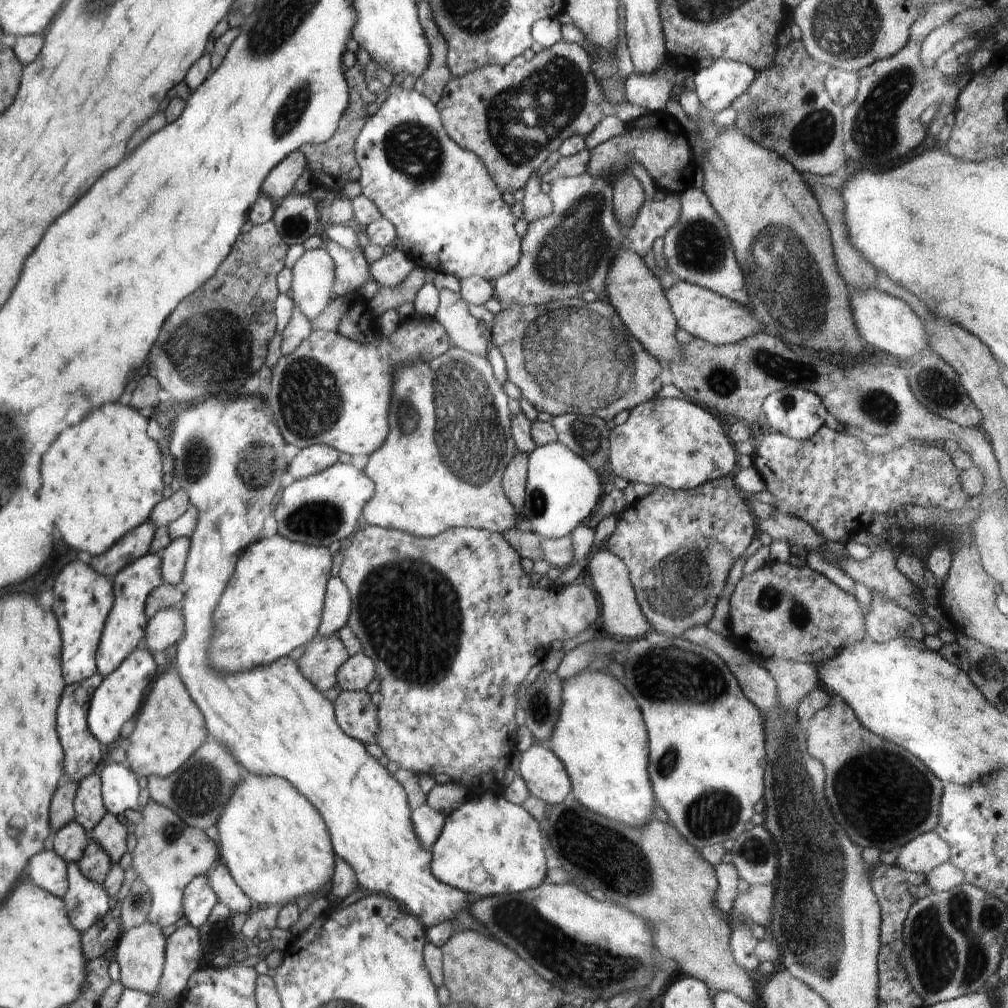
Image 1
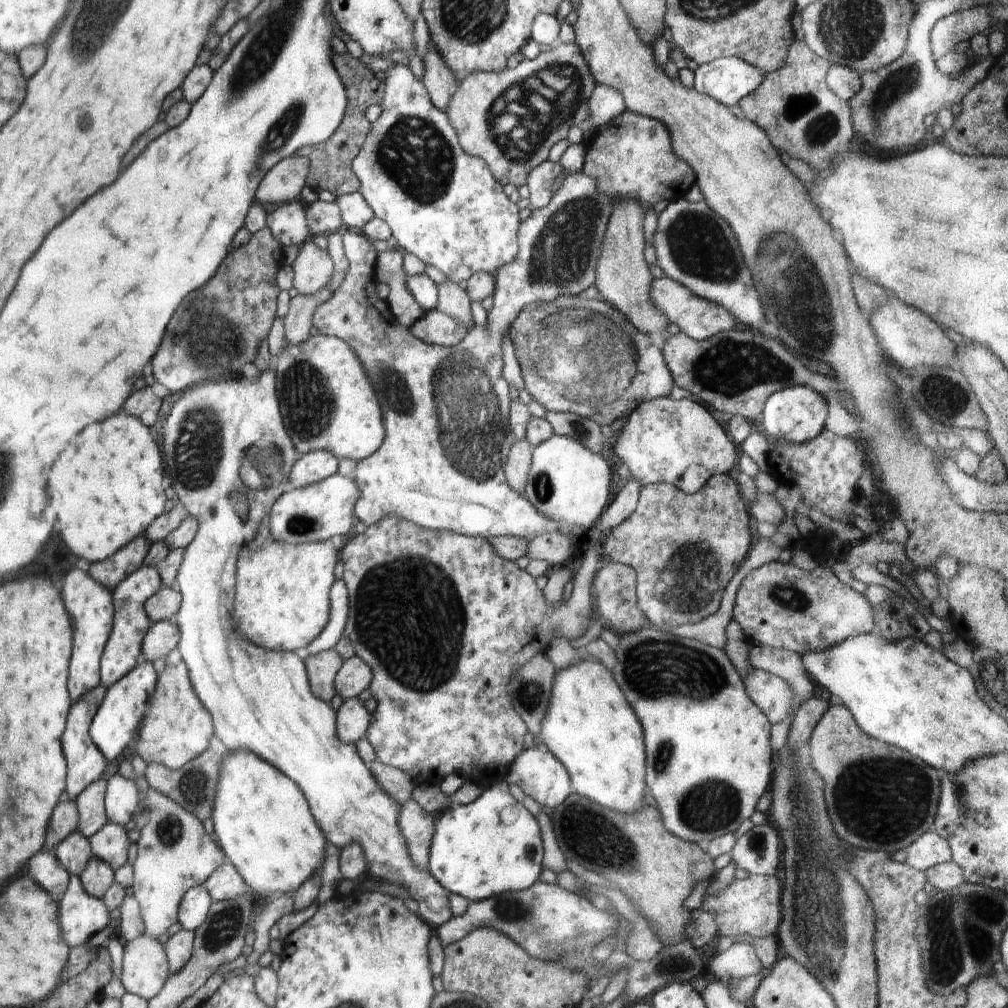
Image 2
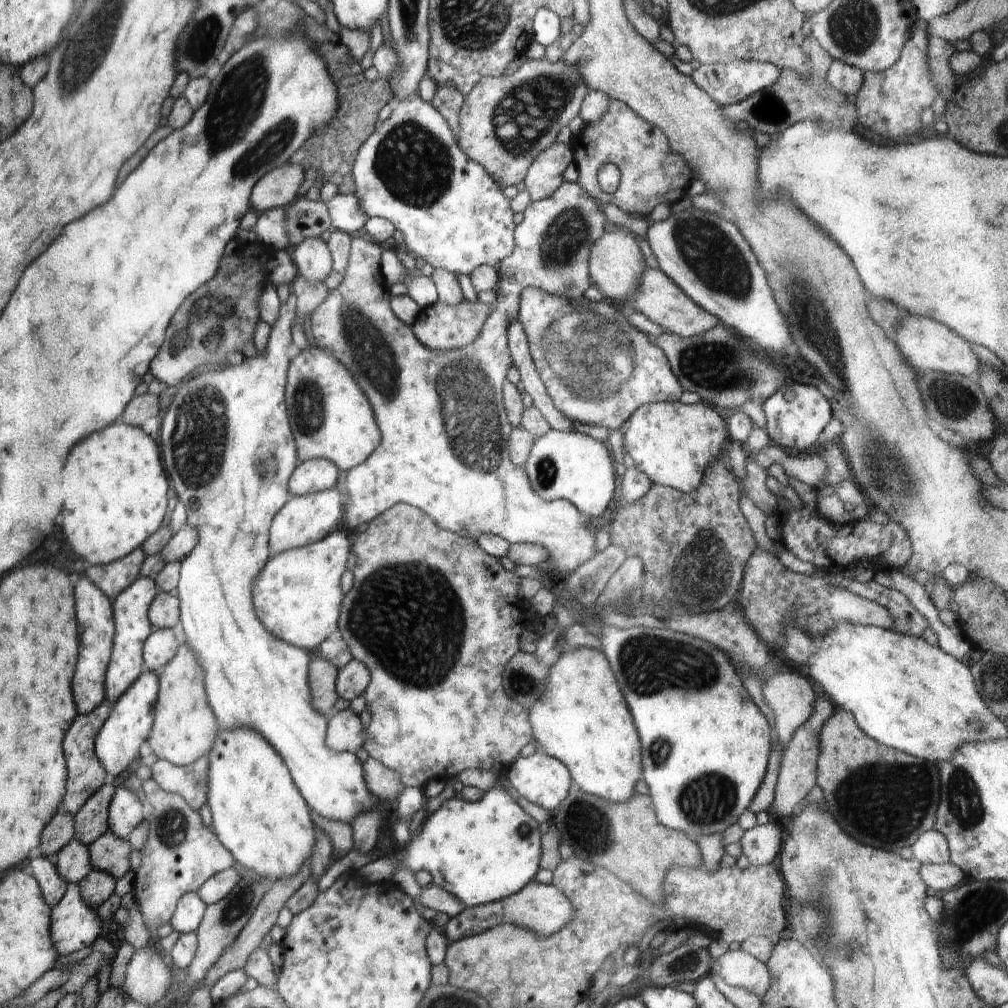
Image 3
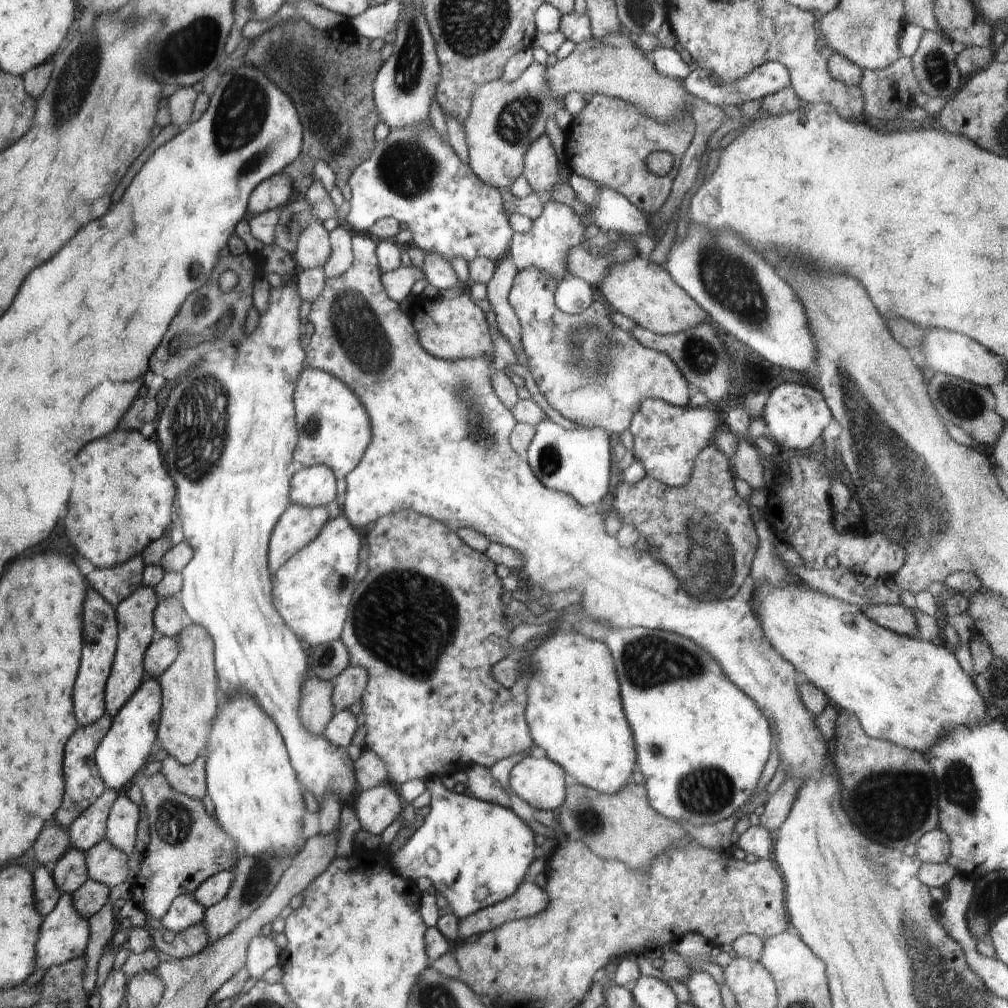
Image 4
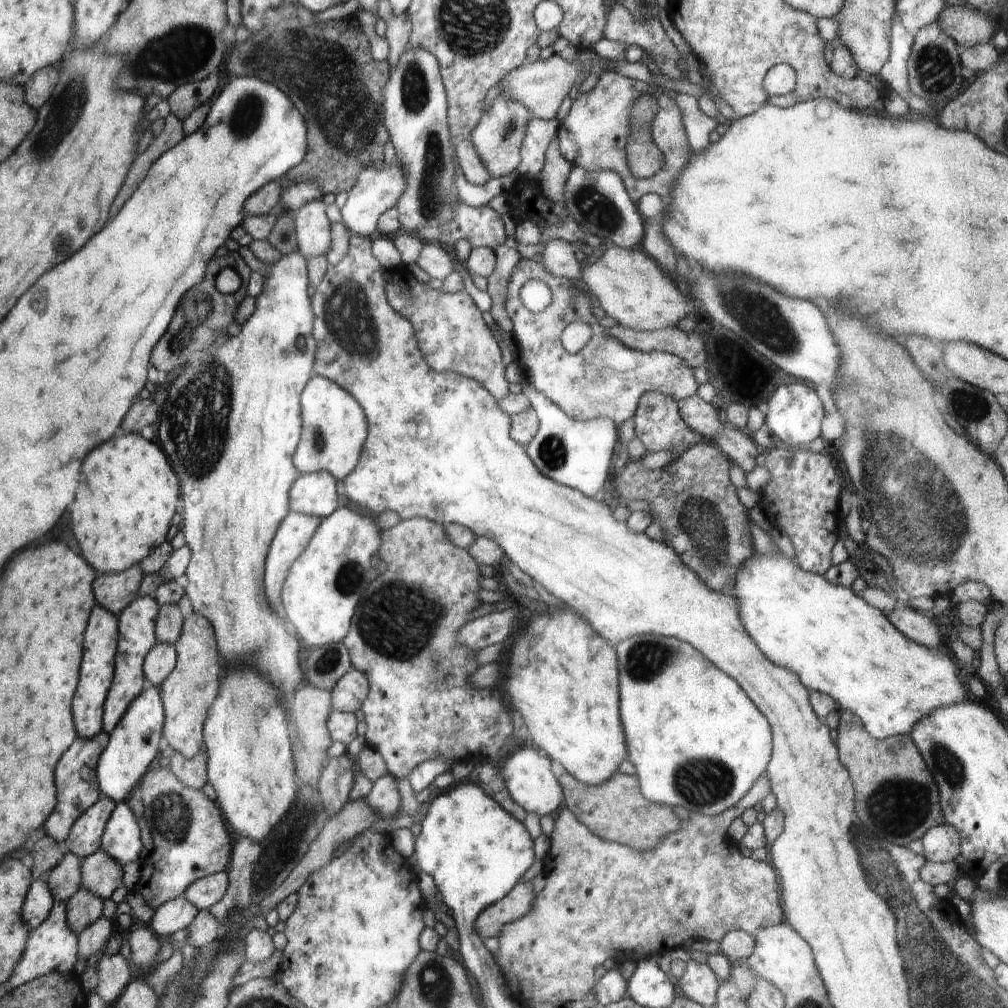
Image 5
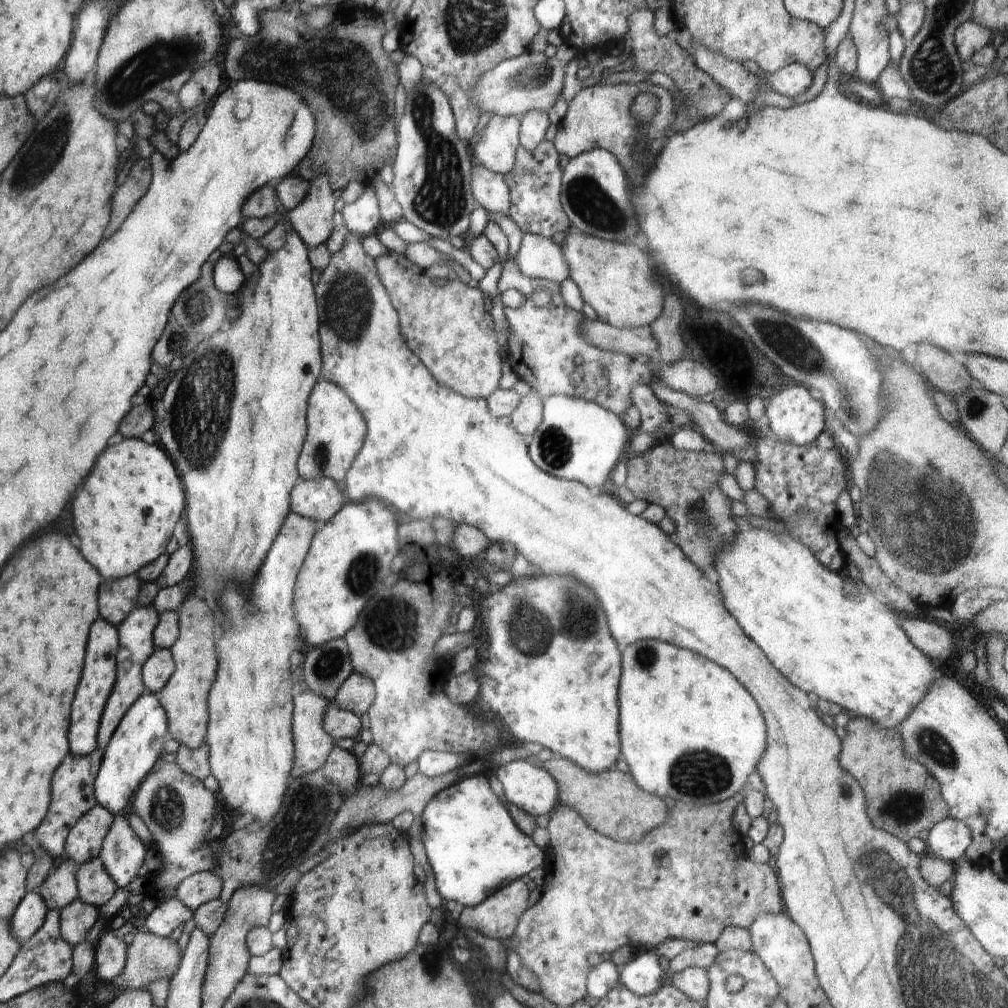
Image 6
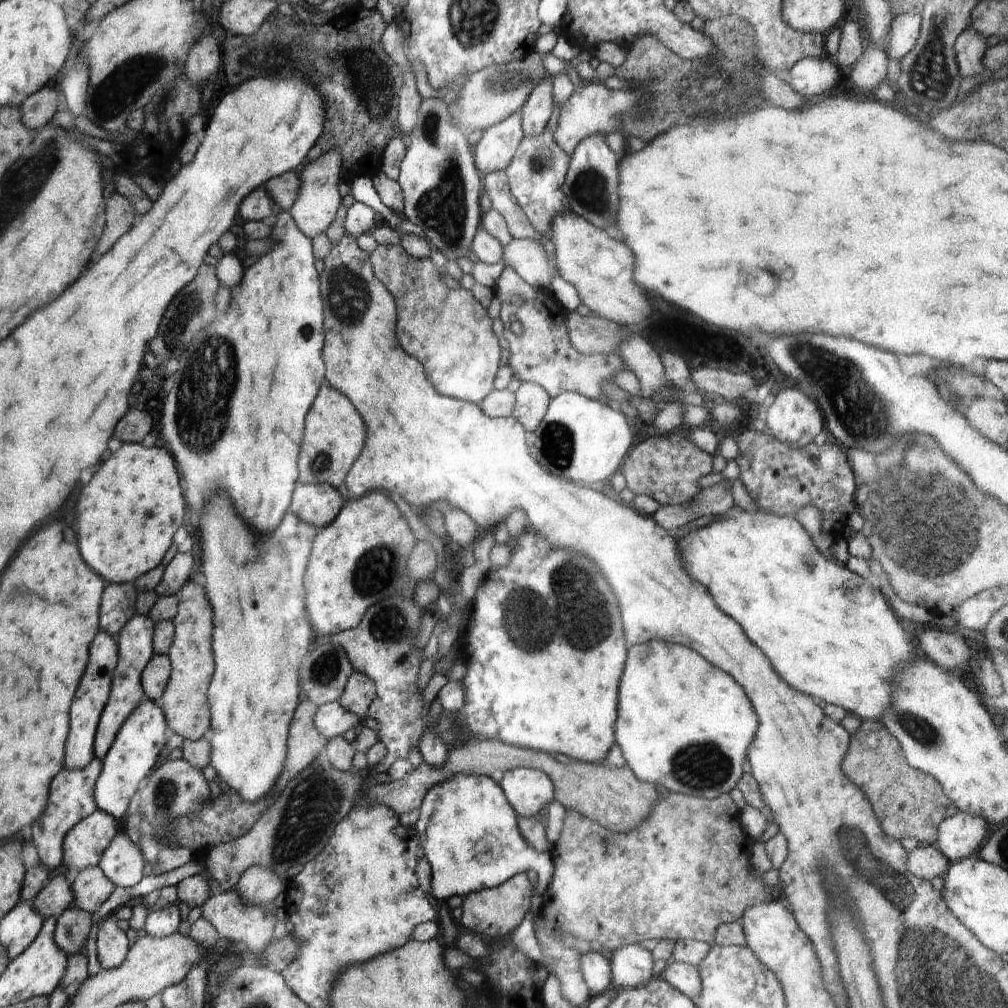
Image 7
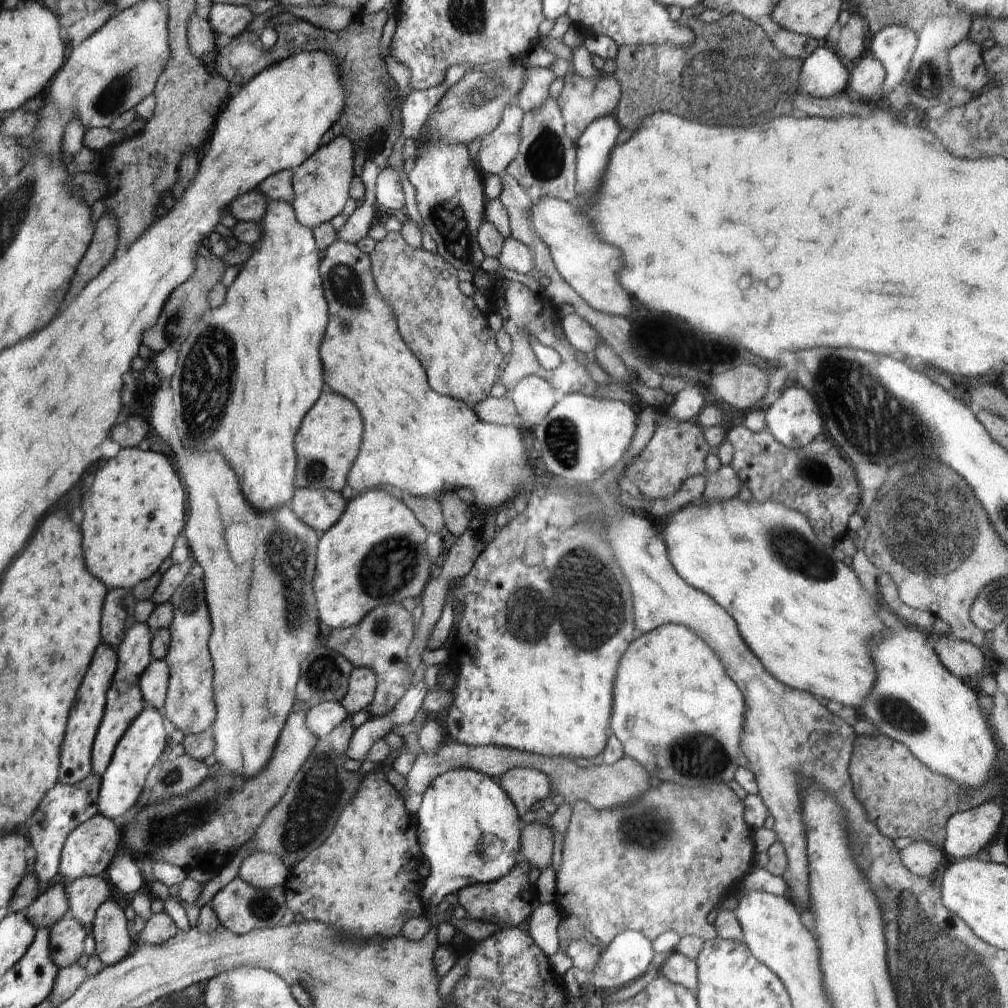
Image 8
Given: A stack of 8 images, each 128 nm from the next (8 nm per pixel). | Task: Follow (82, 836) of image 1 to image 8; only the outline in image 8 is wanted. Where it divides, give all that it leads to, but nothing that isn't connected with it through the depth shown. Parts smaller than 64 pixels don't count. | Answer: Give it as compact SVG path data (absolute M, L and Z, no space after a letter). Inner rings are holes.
M58 884L48 886L36 900L26 909L25 917L39 928L51 929L69 909L66 886Z

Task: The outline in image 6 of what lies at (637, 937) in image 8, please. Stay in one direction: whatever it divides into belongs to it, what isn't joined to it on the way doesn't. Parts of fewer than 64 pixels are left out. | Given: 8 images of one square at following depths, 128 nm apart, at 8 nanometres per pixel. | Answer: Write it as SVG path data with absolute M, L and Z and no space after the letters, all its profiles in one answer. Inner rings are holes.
M655 951L634 952L632 958L620 967L619 982L636 995L655 993L668 980Z

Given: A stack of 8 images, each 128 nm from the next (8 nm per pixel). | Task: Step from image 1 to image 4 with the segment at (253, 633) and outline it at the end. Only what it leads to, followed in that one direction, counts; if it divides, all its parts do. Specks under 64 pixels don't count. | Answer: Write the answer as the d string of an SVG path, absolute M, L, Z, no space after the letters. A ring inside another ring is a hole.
M336 511L333 517L325 524L325 527L318 533L310 544L299 550L288 562L285 562L273 576L272 594L275 609L298 637L298 640L307 647L313 649L316 645L332 642L341 638L341 632L346 624L348 605L350 604L353 592L358 580L360 549L364 536L358 532L347 520L347 516Z

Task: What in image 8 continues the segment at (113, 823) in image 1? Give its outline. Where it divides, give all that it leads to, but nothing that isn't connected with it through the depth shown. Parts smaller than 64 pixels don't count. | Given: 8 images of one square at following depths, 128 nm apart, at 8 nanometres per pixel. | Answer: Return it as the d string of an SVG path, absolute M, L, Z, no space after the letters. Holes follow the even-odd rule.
M102 875L77 878L66 888L70 912L83 927L92 929L98 908L114 892L109 880Z

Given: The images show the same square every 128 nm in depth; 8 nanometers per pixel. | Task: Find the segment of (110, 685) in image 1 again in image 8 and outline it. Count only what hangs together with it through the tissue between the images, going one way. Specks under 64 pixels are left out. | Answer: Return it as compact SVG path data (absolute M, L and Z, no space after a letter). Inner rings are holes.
M151 706L142 709L142 718L138 718L134 726L129 726L130 730L126 730L125 736L121 738L122 746L118 746L118 754L113 754L114 762L109 762L110 770L106 769L102 774L100 796L97 801L100 813L106 818L118 818L138 802L146 774L150 772L150 768L156 764L156 760L166 748L168 738L161 713Z

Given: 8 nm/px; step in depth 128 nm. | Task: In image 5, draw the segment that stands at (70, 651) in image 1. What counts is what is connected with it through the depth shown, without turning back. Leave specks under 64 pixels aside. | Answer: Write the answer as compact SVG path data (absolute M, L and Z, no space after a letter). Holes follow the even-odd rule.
M101 604L94 606L90 626L86 626L86 662L82 662L82 682L78 682L78 698L74 698L74 722L78 722L80 738L97 737L103 729L103 706L114 678L116 642L120 642L118 625L114 613Z

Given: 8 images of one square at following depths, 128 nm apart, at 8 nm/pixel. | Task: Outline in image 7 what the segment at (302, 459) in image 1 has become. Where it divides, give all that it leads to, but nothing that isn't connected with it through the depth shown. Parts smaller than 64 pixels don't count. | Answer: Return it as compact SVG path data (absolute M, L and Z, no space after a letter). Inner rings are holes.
M296 482L288 512L319 530L334 522L342 504L342 495L331 484Z

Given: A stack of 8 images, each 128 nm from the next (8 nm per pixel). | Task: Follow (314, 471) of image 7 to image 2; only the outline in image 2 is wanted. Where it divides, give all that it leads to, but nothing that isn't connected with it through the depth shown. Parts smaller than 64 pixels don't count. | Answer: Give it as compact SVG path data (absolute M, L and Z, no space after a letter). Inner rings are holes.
M328 335L311 336L306 342L289 343L273 364L282 422L298 454L328 451L339 461L350 458L358 462L381 447L385 426L378 398L347 342Z

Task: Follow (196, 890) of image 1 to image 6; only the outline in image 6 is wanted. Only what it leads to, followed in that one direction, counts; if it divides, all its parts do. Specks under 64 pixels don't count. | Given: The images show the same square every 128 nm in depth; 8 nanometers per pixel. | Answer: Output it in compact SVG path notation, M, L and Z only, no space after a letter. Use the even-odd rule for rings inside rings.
M175 896L160 900L146 918L146 928L159 937L168 937L173 930L193 916L193 911L184 906Z

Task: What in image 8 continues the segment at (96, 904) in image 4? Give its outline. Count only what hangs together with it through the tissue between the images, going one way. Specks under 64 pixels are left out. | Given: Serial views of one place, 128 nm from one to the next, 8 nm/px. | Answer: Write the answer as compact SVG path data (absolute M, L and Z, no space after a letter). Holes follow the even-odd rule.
M70 909L54 924L50 934L52 959L58 968L66 968L83 961L82 950L86 932Z

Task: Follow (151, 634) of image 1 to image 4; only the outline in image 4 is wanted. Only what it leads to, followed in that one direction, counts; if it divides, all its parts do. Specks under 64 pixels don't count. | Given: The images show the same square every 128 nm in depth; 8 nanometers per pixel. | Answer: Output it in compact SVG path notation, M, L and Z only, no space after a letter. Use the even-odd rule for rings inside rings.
M157 635L149 647L150 650L146 649L146 672L158 680L159 676L176 660L179 644L176 638Z

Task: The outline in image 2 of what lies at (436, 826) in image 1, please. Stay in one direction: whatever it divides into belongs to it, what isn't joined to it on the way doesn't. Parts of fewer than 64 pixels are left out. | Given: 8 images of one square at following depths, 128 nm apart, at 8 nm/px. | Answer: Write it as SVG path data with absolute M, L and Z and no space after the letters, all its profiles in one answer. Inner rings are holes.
M408 799L399 806L398 826L406 839L412 864L416 869L426 871L435 816L424 812L416 800Z

